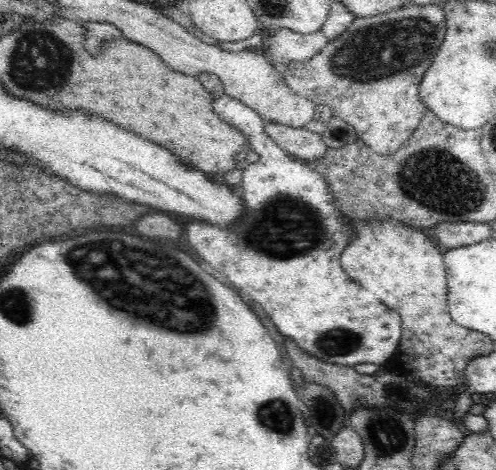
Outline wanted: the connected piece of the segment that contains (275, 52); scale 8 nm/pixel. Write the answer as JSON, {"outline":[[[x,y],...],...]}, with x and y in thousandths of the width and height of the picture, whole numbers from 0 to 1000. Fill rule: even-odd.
{"outline":[[[563,62],[544,72],[530,102],[569,136],[617,134],[639,119],[663,85],[647,62],[623,74],[607,74],[583,62]]]}

